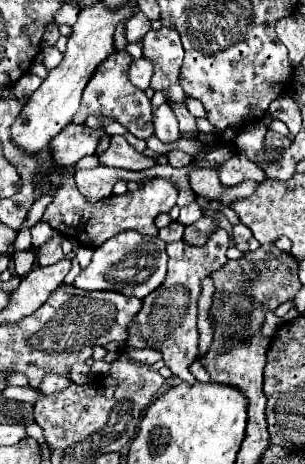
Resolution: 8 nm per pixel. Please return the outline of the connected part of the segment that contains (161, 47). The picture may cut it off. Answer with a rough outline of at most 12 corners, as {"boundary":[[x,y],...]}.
{"boundary":[[171,28],[143,38],[155,66],[151,88],[167,102],[185,104],[179,84],[183,46]]}

